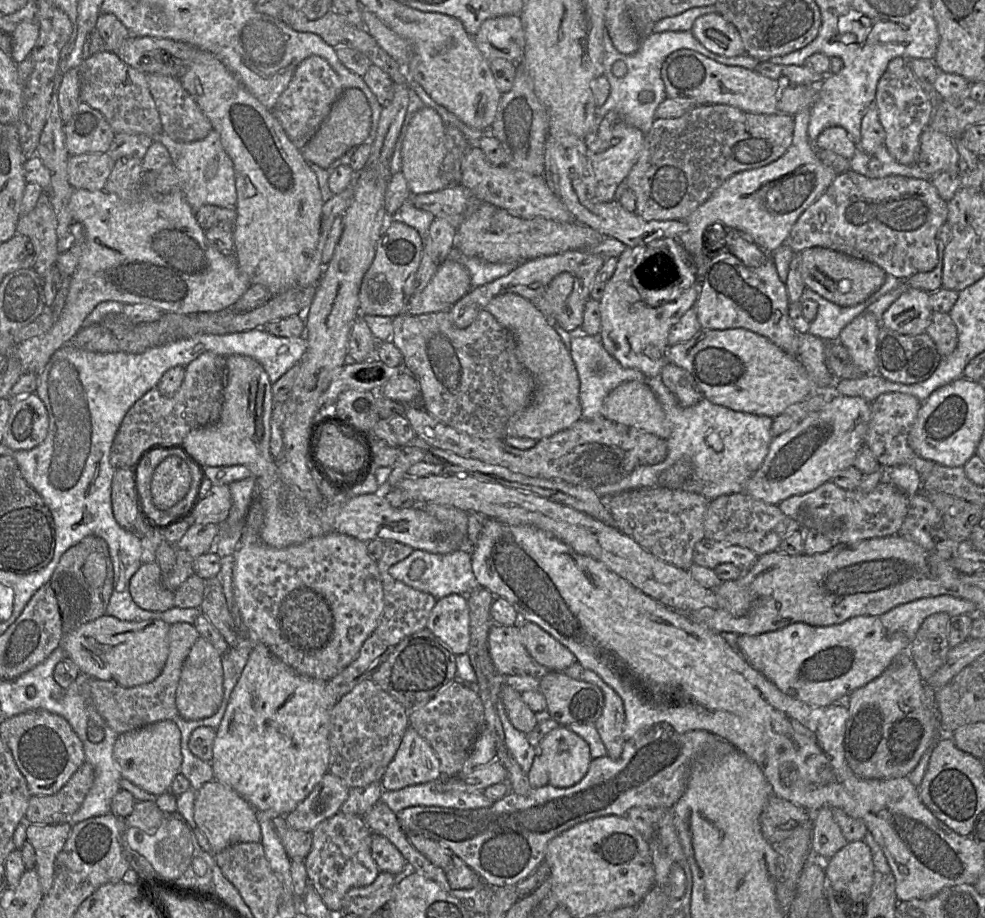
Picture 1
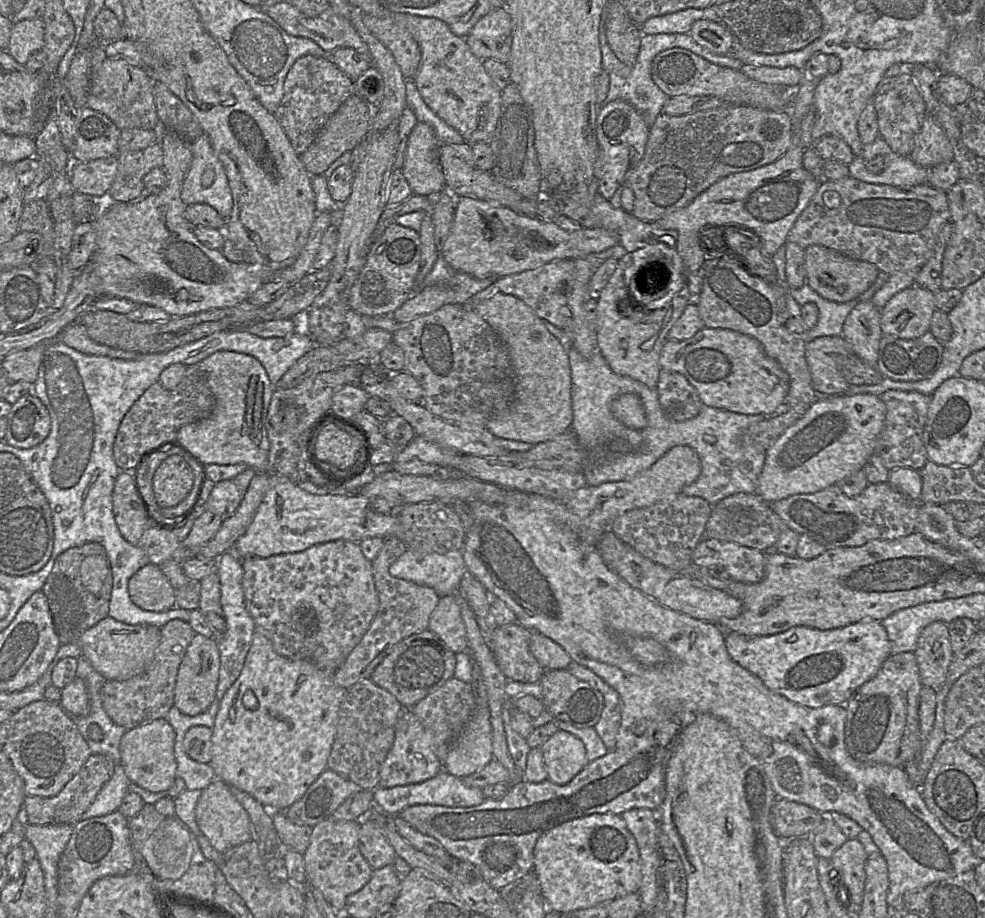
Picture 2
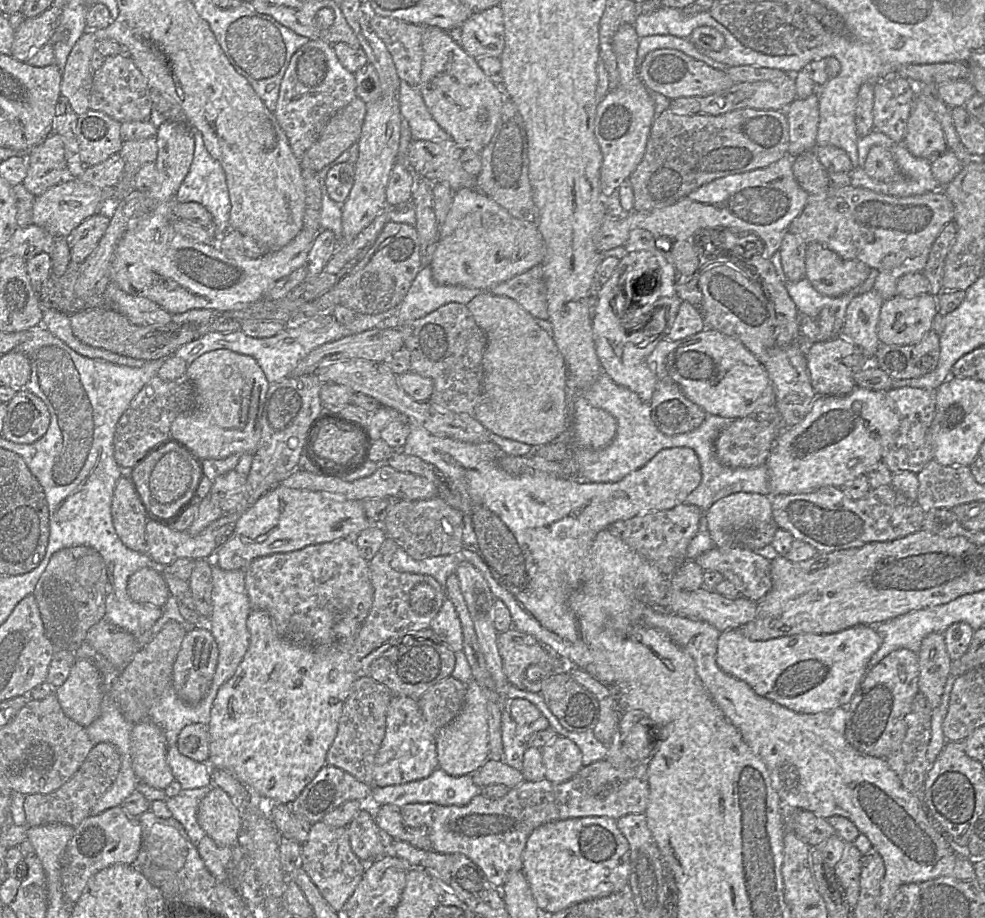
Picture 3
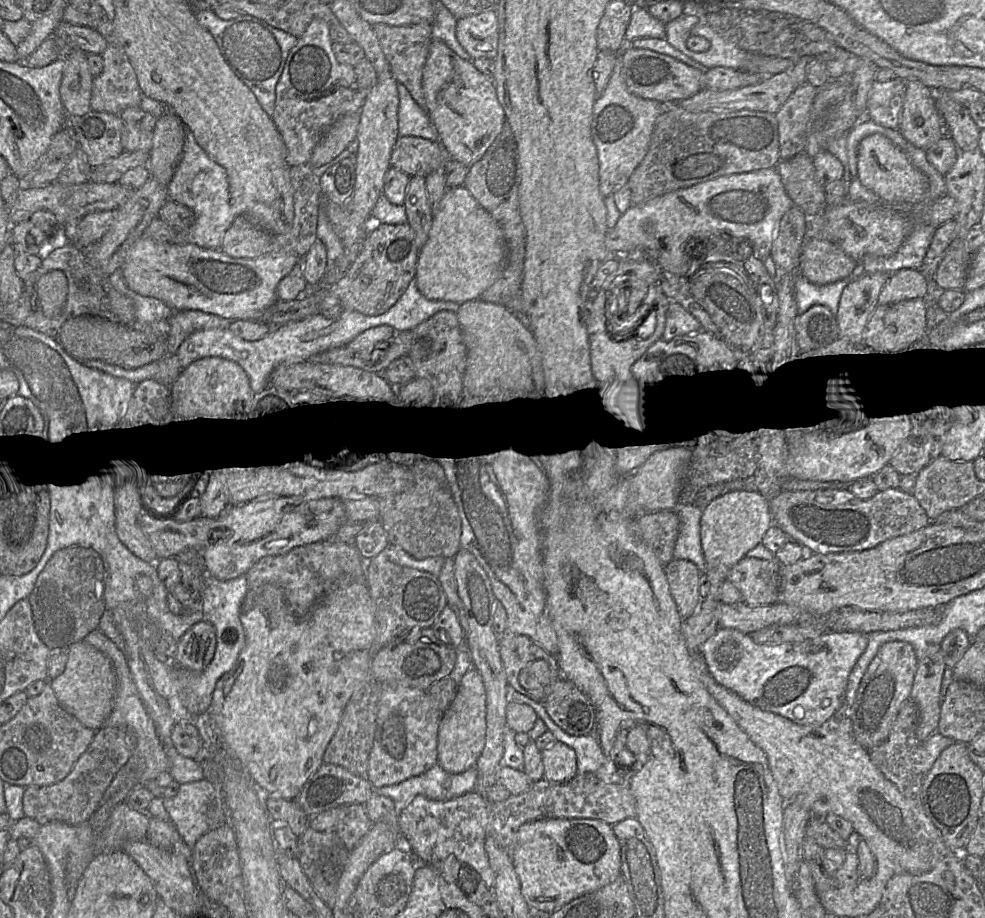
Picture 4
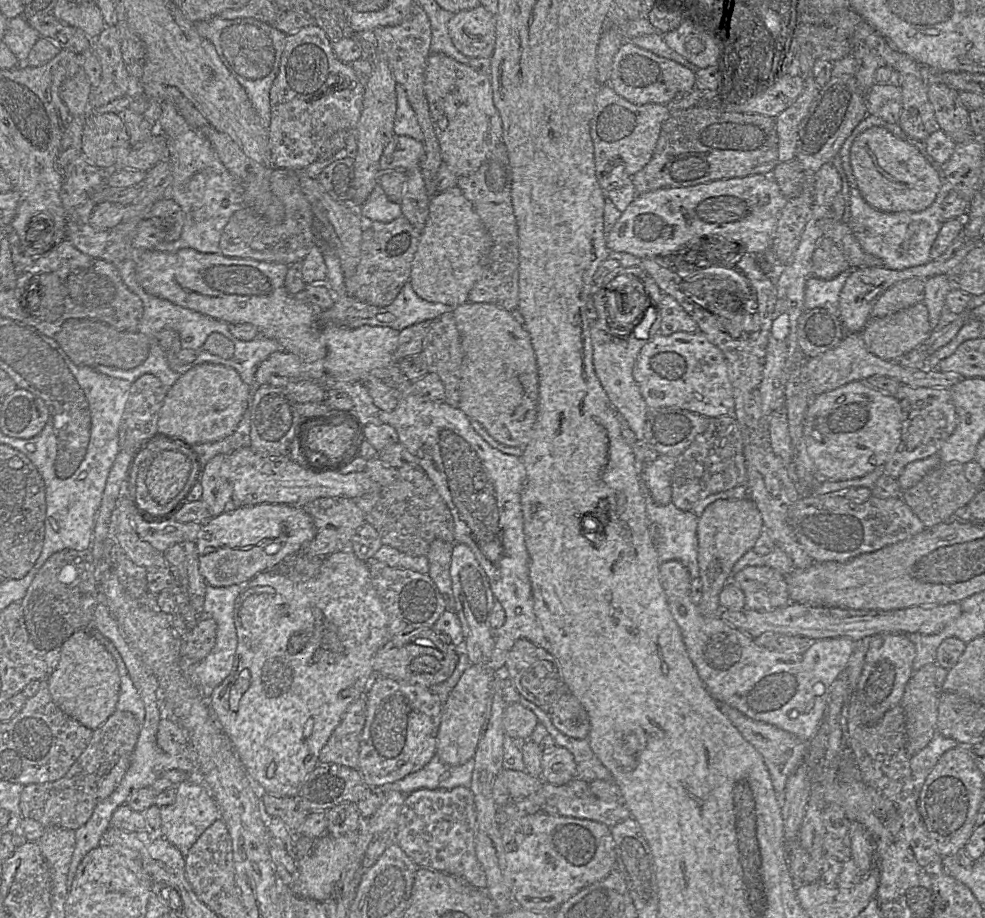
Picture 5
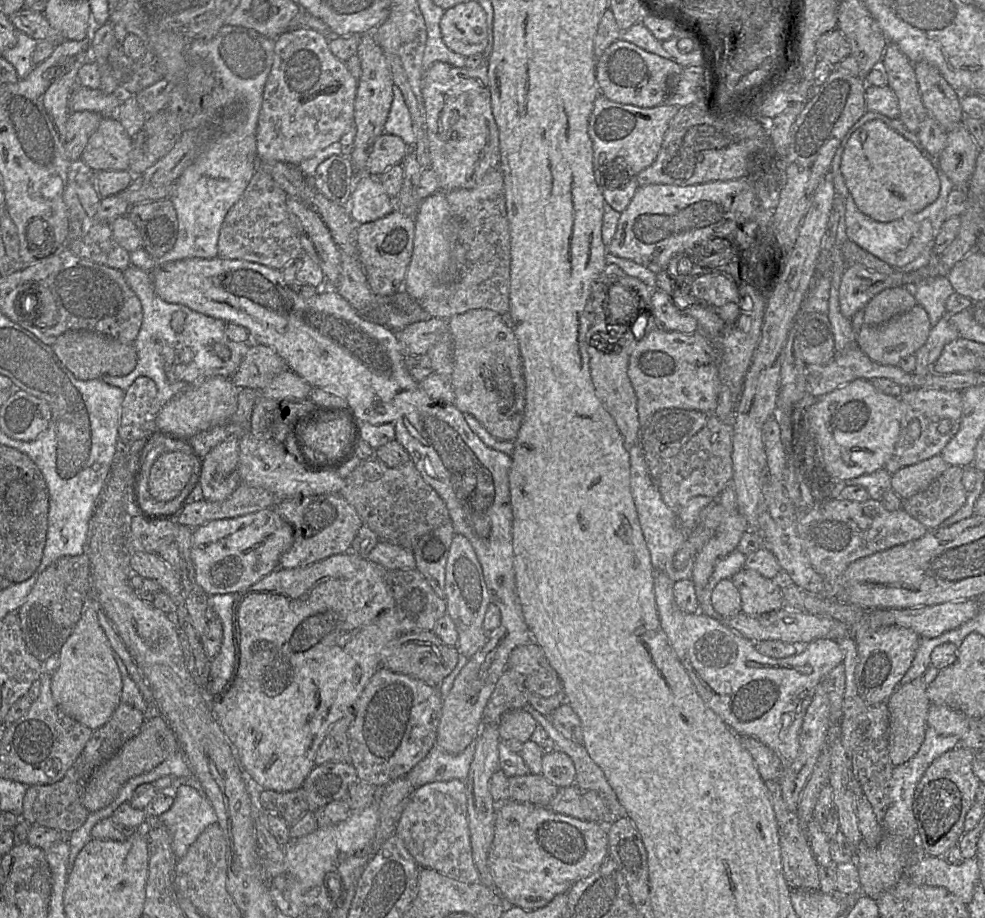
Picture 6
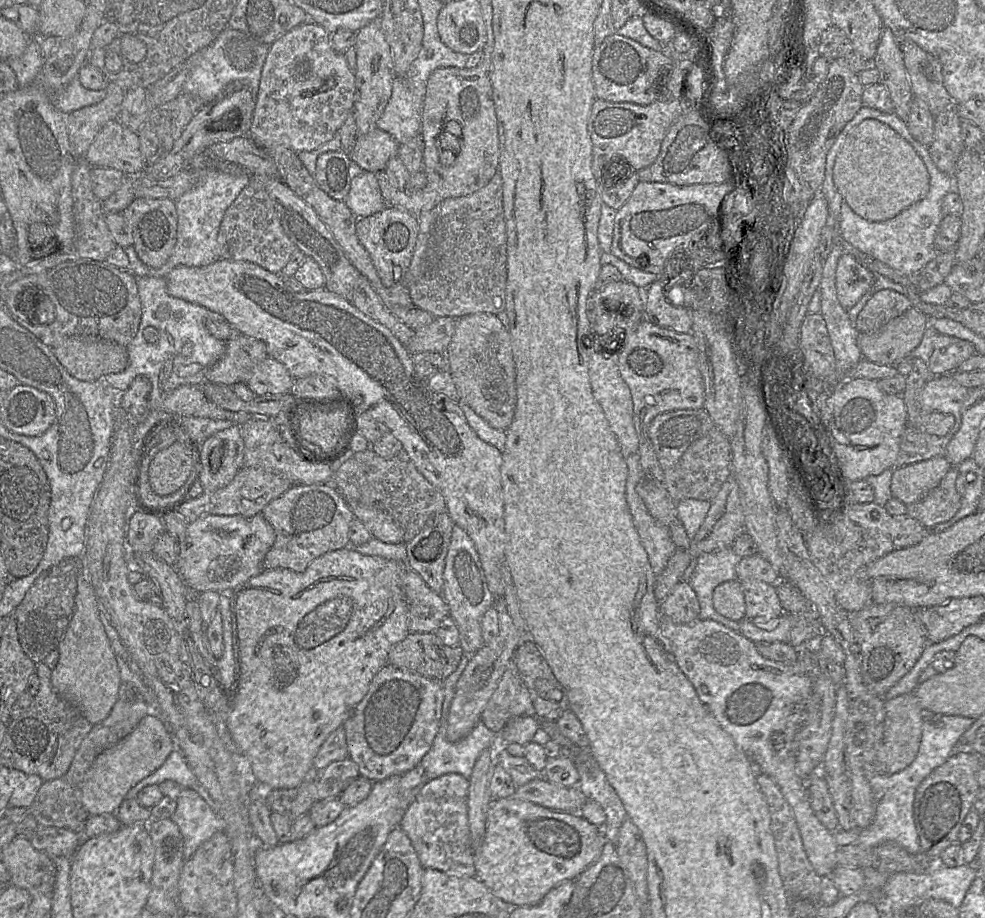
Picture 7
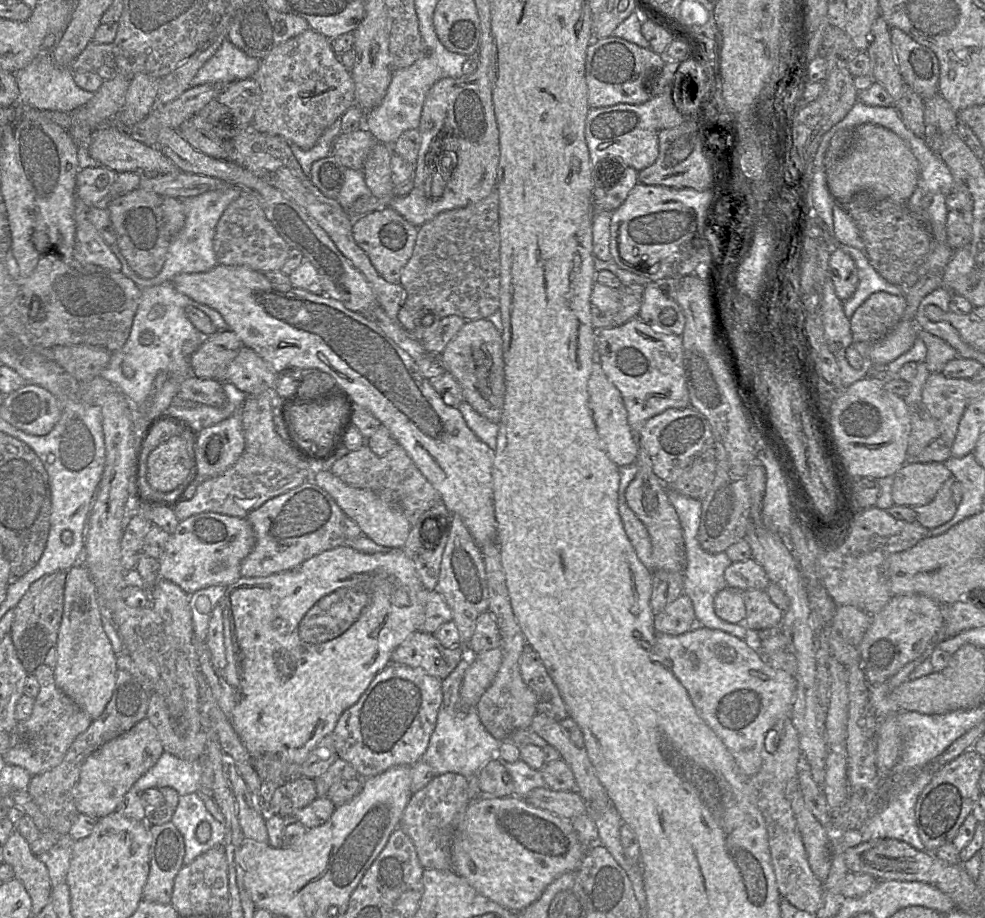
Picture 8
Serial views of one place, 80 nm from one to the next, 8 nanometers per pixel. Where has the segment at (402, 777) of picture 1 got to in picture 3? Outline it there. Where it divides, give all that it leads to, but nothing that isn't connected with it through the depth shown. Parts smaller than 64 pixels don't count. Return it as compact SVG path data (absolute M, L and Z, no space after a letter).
M393 695L386 733L374 761L373 785L385 787L427 778L437 767L437 731L423 715L418 699Z

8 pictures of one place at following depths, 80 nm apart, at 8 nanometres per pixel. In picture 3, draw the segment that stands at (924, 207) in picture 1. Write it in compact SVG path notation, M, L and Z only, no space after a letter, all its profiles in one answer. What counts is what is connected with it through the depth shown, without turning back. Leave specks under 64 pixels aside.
M849 185L828 187L819 194L809 195L803 211L790 224L789 231L799 235L806 243L820 243L844 259L857 260L871 269L883 271L900 266L924 251L930 251L942 228L951 221L954 221L954 206L943 189L896 197Z

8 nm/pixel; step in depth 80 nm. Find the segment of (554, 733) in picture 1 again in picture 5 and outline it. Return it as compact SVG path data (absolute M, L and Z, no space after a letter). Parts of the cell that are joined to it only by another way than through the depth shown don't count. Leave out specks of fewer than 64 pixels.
M555 746L542 755L542 780L553 785L564 785L576 779L576 763L565 748Z

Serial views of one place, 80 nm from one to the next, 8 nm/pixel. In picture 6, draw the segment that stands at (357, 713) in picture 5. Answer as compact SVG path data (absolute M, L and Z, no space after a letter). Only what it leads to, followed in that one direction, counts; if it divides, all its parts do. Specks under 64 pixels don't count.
M350 711L331 726L315 755L315 766L326 762L351 763L348 729L353 720L354 714Z

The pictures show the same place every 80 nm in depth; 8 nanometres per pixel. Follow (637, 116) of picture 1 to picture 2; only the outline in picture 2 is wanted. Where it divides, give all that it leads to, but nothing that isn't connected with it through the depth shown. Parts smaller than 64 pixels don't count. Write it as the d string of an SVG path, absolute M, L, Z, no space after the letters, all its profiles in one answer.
M607 5L601 15L599 27L599 42L602 53L602 67L603 71L606 71L609 74L610 79L610 88L605 103L609 103L614 100L622 100L629 103L642 115L644 121L649 126L649 128L653 125L658 115L662 112L665 103L670 98L655 84L651 77L651 64L658 53L674 47L680 47L687 49L718 66L727 67L734 70L740 70L744 65L738 59L731 58L726 55L718 55L702 47L694 41L694 39L689 33L659 33L653 35L642 34L639 54L634 67L631 69L630 67L623 64L616 57L616 55L608 44L605 31L606 16Z

